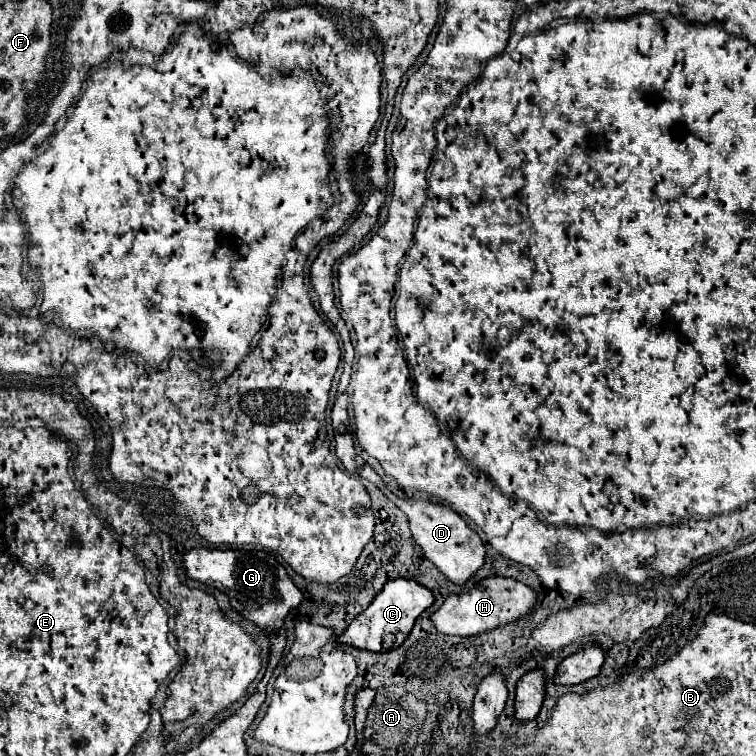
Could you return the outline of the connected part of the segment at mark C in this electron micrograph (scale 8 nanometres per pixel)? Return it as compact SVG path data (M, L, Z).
M393 579L387 581L385 587L375 595L375 599L371 601L371 605L361 611L343 631L343 635L337 637L337 643L345 643L357 649L367 649L367 651L375 651L375 653L383 653L389 649L399 647L407 635L413 629L415 619L433 603L433 593L419 585L413 579Z

